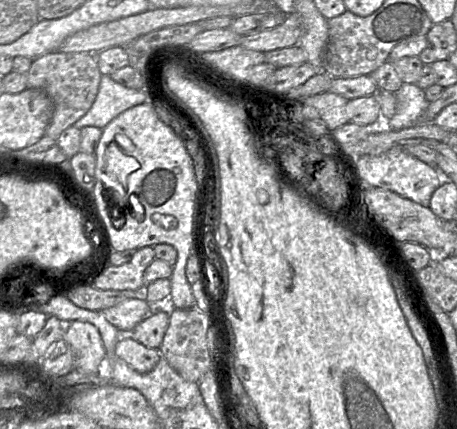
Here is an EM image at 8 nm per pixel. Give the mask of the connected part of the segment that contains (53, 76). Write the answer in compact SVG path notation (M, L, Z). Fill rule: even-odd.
M55 51L33 60L27 72L27 88L42 89L54 104L54 113L45 131L46 136L57 139L65 129L72 126L91 108L102 76L96 55Z

